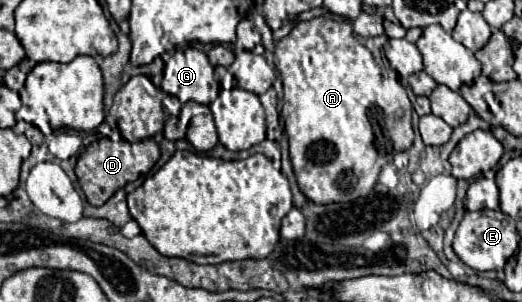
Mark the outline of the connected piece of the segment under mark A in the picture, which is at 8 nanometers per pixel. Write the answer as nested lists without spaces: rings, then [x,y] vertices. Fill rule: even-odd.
[[[315,17],[311,21],[301,21],[287,37],[279,39],[275,43],[275,59],[273,59],[273,63],[275,63],[275,69],[279,71],[283,83],[283,108],[280,115],[283,117],[284,130],[287,133],[289,151],[291,151],[291,161],[293,161],[295,177],[297,177],[297,183],[299,183],[301,191],[313,203],[319,203],[319,205],[339,203],[339,201],[345,203],[345,201],[353,201],[357,197],[365,197],[373,189],[373,185],[377,183],[377,175],[379,175],[381,167],[393,159],[393,153],[397,149],[409,149],[411,143],[413,143],[413,127],[411,127],[413,107],[411,107],[411,101],[407,97],[405,87],[399,81],[399,75],[393,69],[379,69],[379,65],[375,63],[371,51],[363,45],[363,41],[359,37],[353,37],[351,23],[335,21],[335,19],[329,19],[329,17]],[[399,109],[401,109],[403,117],[395,117],[395,113]]]

